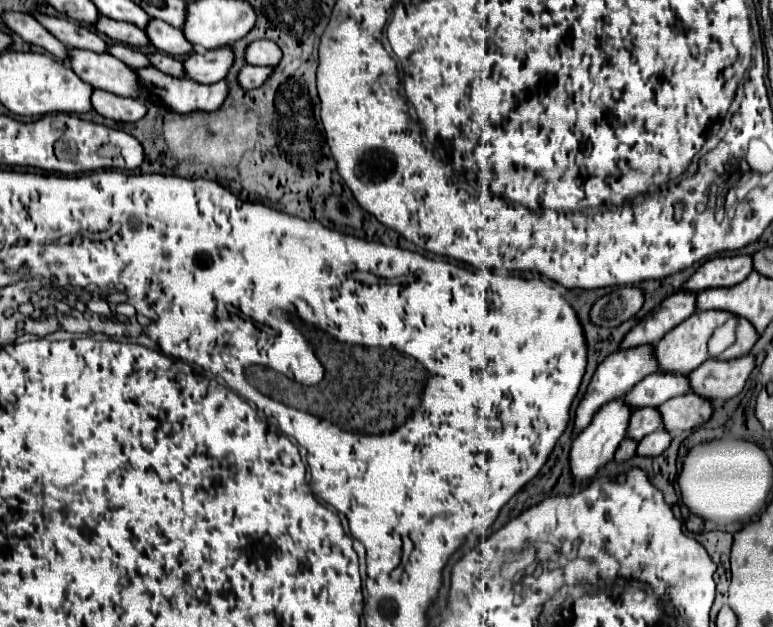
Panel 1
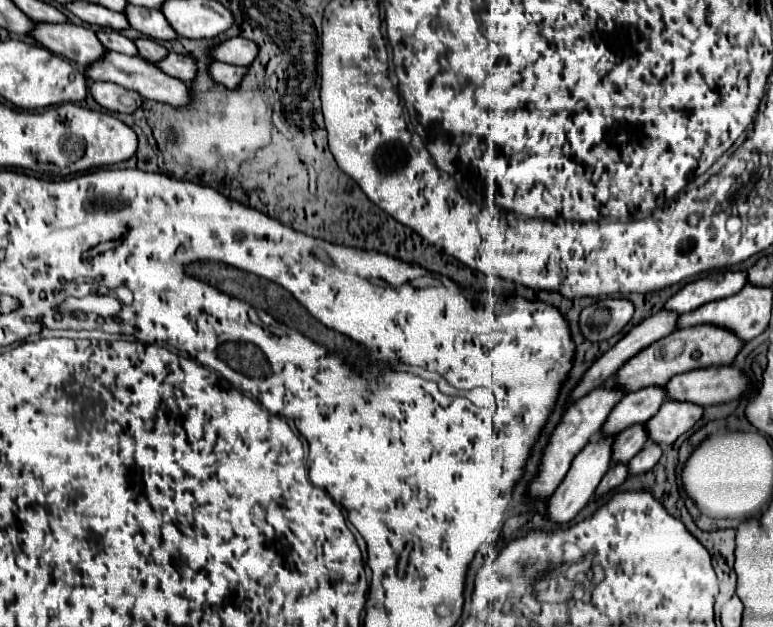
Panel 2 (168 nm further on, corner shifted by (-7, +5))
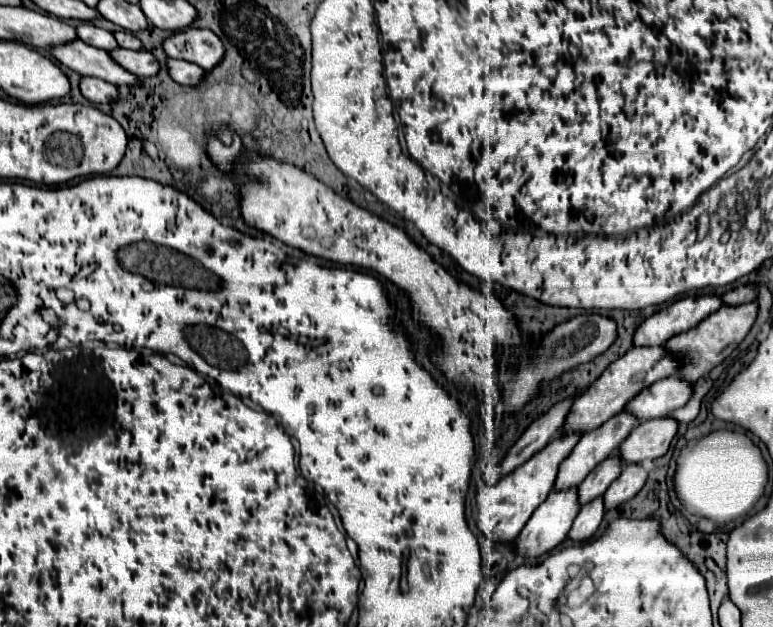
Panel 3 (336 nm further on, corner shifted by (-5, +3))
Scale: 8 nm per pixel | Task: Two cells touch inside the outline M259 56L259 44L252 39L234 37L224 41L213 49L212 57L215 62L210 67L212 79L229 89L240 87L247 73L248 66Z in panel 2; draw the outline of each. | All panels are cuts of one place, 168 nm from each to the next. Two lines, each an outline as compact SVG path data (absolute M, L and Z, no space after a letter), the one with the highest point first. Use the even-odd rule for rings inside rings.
M244 37L228 39L212 52L212 57L216 62L236 66L250 66L256 56L259 56L259 44Z
M215 61L210 67L209 75L216 83L236 90L240 87L248 72L248 66L236 66Z

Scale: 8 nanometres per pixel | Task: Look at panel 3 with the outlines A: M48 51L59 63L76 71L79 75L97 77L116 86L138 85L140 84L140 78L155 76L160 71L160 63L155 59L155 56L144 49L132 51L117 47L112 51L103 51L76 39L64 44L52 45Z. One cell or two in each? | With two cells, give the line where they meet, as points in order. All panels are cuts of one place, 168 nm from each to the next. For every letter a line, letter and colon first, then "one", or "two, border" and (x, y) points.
A: two, border (108, 51), (108, 54), (122, 68), (139, 78)

